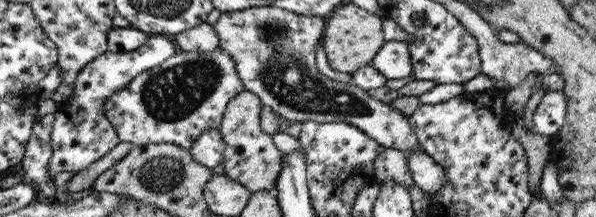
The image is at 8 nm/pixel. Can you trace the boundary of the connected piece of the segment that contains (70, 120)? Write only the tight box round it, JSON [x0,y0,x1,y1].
[49,35,178,180]

